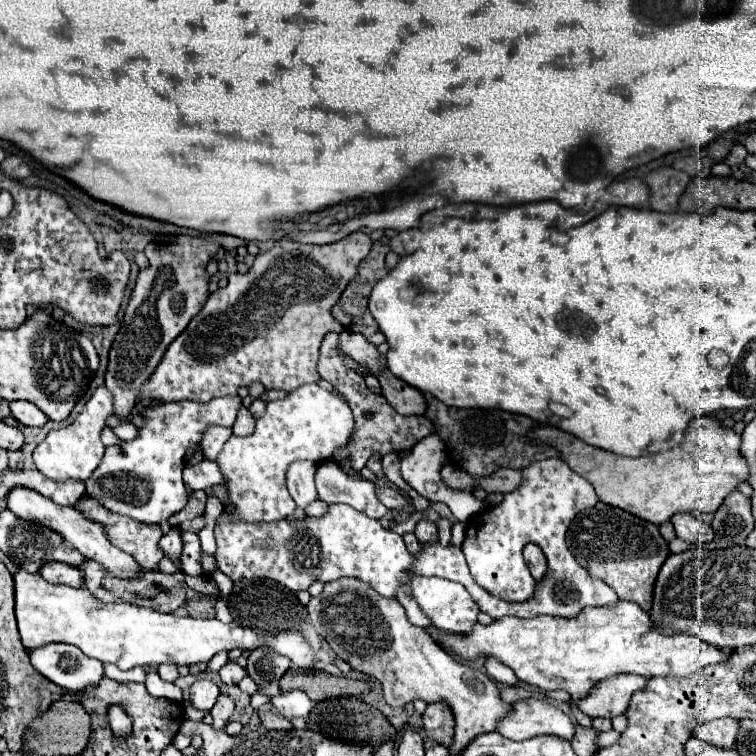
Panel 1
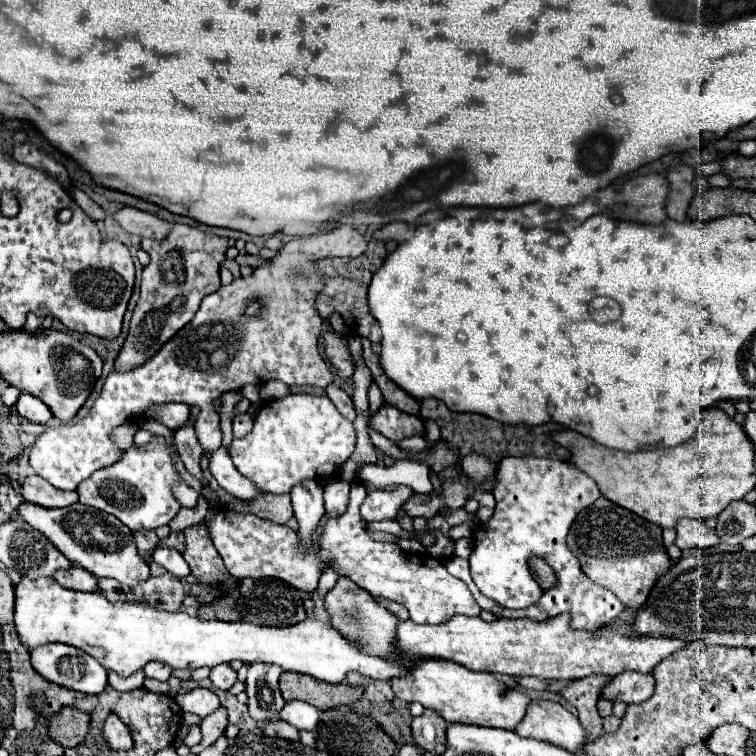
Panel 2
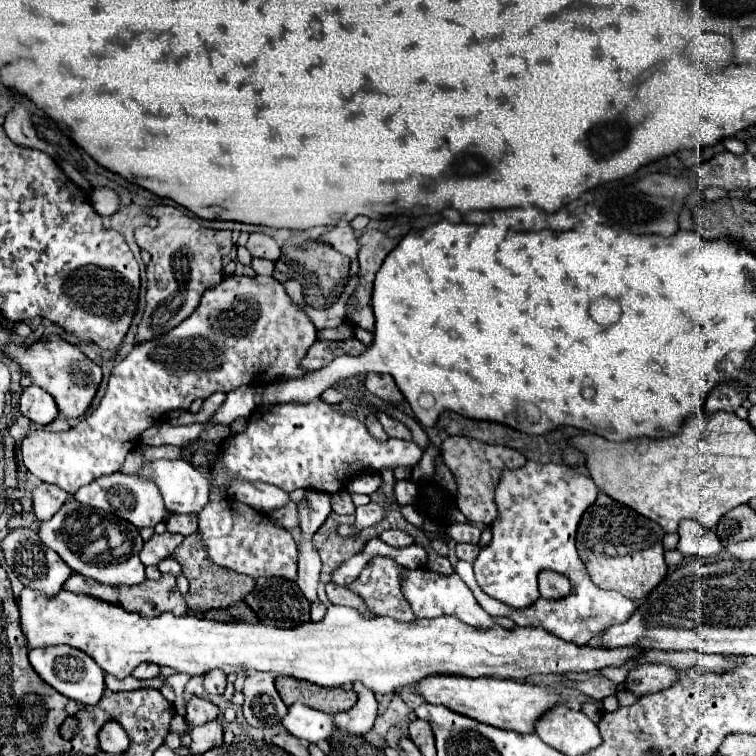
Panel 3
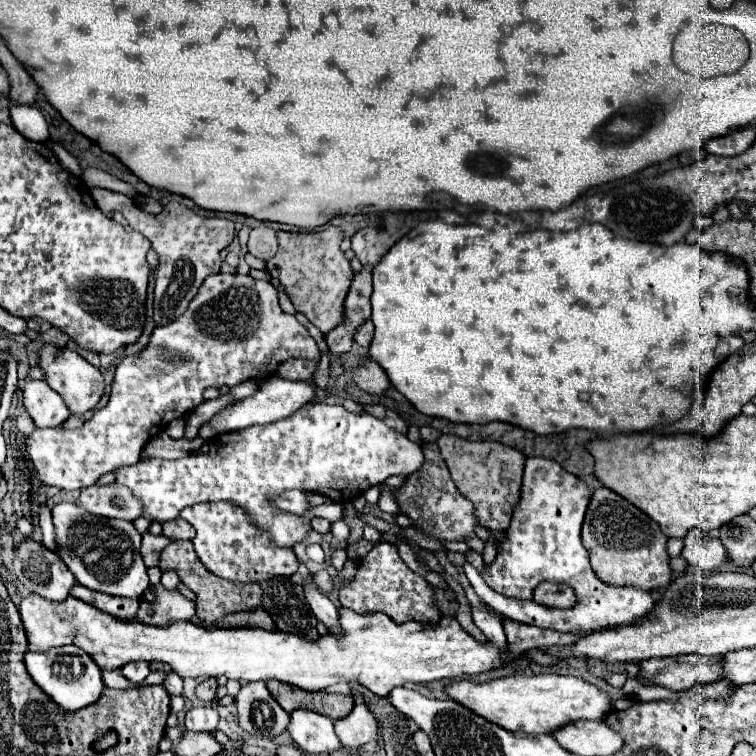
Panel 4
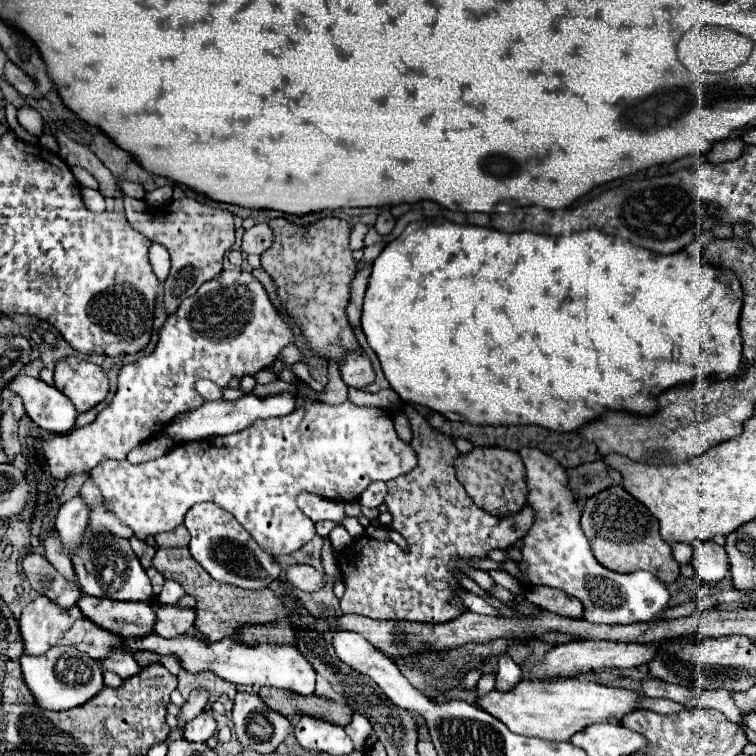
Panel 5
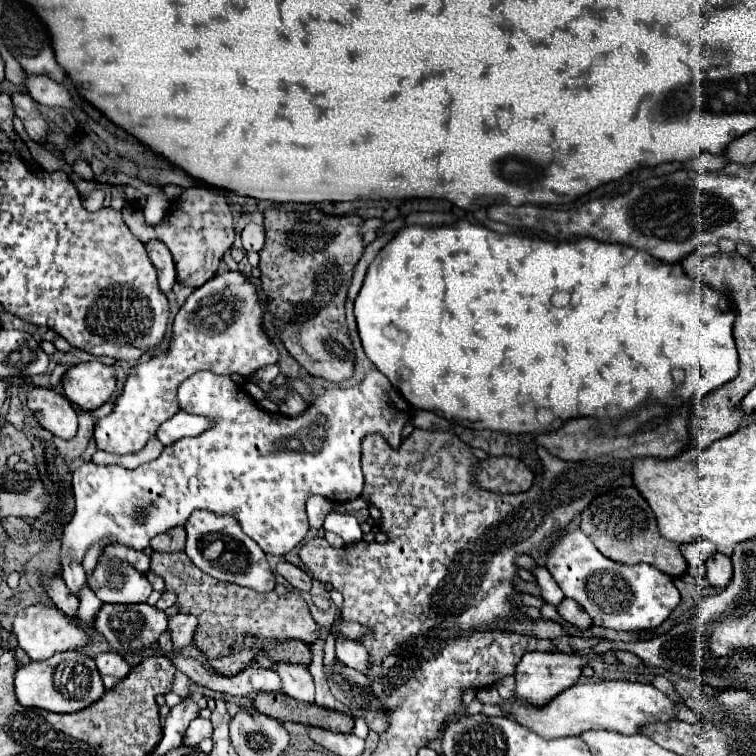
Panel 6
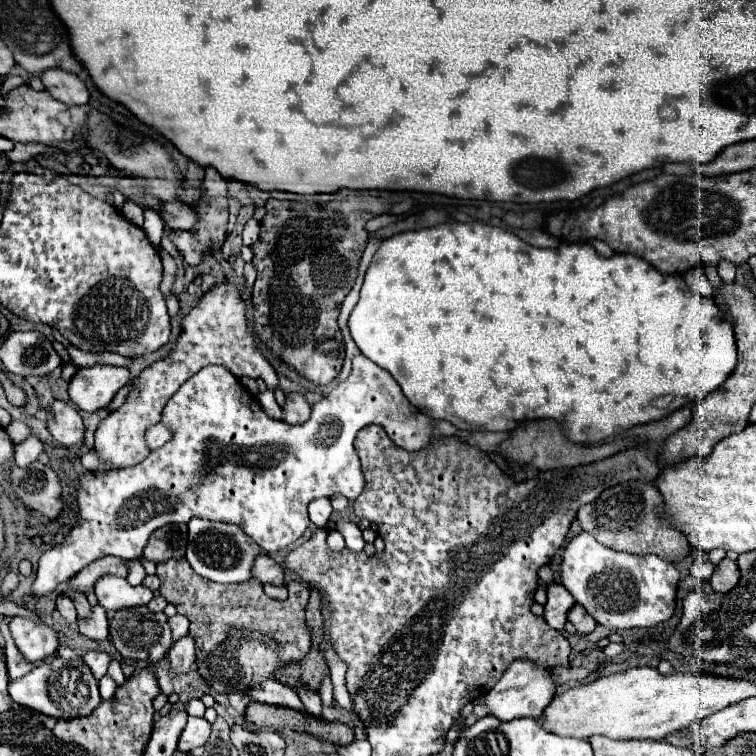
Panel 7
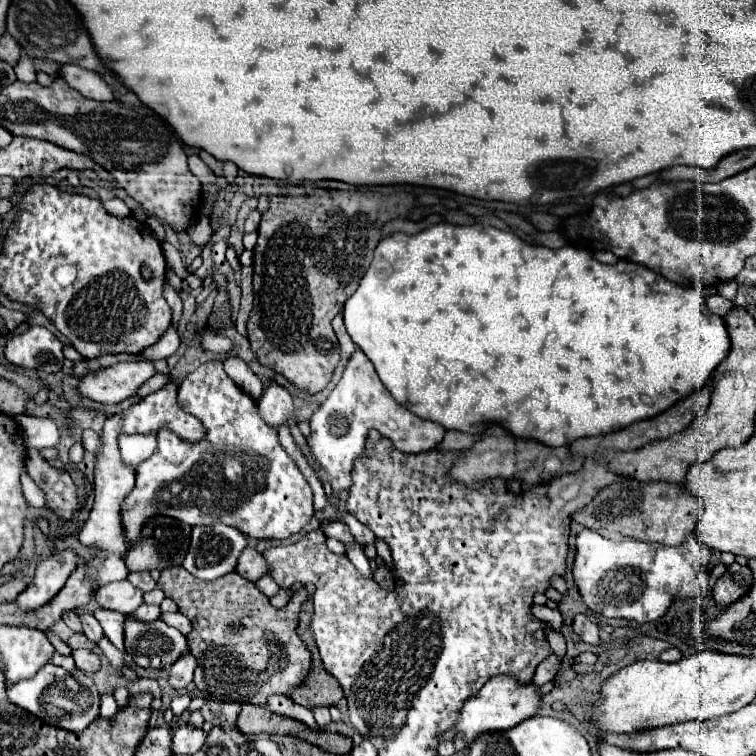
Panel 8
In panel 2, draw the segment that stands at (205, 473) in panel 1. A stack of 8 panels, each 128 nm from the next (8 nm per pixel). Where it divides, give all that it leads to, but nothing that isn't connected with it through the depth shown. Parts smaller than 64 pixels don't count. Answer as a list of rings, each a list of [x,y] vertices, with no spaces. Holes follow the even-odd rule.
[[[228,456],[228,468],[216,468],[216,466],[210,466],[214,468],[212,476],[216,478],[216,482],[220,484],[220,488],[224,488],[228,494],[232,494],[234,498],[238,500],[244,500],[244,502],[250,502],[254,500],[256,496],[264,494],[260,488],[256,488],[248,478],[244,478],[232,464],[230,456]]]

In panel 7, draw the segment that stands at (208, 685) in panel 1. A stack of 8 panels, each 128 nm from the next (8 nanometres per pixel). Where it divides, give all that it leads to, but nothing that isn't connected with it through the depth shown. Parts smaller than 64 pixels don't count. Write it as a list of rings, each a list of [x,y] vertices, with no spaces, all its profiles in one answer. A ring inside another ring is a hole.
[[[190,716],[186,728],[180,734],[178,750],[180,752],[190,752],[190,750],[194,750],[198,746],[204,746],[206,740],[208,740],[208,736],[210,736],[210,724],[204,718]]]

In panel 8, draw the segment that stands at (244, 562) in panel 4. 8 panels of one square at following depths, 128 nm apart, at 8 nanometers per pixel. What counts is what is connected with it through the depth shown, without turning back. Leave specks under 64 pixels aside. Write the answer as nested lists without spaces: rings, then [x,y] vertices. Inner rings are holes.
[[[202,524],[202,526],[194,526],[192,528],[192,542],[190,542],[190,552],[184,560],[184,568],[200,578],[200,580],[216,580],[224,574],[234,572],[236,568],[236,560],[240,556],[240,552],[246,548],[246,538],[240,530],[226,526],[226,524]]]

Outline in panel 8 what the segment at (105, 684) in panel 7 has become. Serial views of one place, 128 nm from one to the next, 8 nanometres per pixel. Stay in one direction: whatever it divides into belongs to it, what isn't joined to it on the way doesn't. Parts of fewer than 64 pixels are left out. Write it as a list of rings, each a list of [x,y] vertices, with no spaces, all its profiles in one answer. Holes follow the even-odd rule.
[[[112,694],[102,696],[102,704],[100,704],[100,718],[110,720],[110,718],[114,718],[114,716],[116,716],[116,712],[118,712],[118,706],[116,706],[114,696],[112,696]]]

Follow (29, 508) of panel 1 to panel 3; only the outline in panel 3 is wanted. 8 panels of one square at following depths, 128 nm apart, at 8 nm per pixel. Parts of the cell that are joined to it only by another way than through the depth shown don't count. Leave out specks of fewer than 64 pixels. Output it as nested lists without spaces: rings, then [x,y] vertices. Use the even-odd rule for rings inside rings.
[[[70,498],[48,522],[40,524],[38,534],[48,548],[52,548],[76,574],[84,578],[92,578],[112,588],[136,586],[146,580],[144,564],[138,558],[144,540],[134,524],[114,514],[84,506],[78,500]]]

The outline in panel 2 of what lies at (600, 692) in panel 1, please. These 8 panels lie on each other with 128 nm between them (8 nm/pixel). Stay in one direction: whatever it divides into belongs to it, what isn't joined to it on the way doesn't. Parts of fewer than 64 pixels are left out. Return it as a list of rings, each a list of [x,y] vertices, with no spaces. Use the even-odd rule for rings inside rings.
[[[622,672],[614,676],[612,684],[602,688],[602,696],[610,698],[612,702],[626,702],[626,704],[640,704],[648,700],[654,692],[654,676],[642,672]]]

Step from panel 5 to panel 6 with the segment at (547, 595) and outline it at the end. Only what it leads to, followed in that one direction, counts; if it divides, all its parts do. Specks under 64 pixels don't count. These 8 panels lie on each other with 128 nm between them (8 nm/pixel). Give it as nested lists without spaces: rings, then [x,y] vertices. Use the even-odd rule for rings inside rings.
[[[564,598],[562,604],[560,604],[556,610],[558,610],[558,614],[560,614],[566,622],[570,622],[570,624],[582,628],[582,630],[592,626],[592,618],[586,614],[586,610],[584,610],[578,602],[574,602],[574,600],[570,600],[570,598]]]

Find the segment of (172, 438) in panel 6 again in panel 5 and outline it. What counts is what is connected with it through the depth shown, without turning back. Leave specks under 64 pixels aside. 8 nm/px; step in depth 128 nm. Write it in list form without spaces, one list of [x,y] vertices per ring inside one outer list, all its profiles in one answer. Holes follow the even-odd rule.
[[[288,392],[276,394],[276,396],[268,396],[268,398],[258,398],[258,396],[244,396],[240,400],[228,402],[228,400],[218,400],[218,402],[204,402],[200,408],[192,410],[192,412],[184,412],[180,416],[176,416],[176,420],[172,420],[172,424],[168,424],[168,428],[164,428],[166,436],[176,440],[176,442],[188,442],[188,440],[206,440],[212,436],[220,436],[220,434],[232,434],[238,430],[244,430],[248,424],[252,424],[254,420],[264,420],[264,418],[272,418],[272,416],[284,416],[290,414],[296,408],[294,396]]]

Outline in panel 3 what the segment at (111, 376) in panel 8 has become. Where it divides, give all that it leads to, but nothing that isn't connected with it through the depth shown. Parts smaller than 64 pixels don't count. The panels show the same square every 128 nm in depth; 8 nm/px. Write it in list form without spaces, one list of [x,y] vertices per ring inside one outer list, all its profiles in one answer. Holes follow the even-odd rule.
[[[48,336],[48,338],[34,342],[30,348],[10,344],[6,348],[6,354],[12,360],[16,360],[24,372],[30,374],[32,384],[44,388],[46,392],[54,396],[62,416],[80,418],[86,414],[102,382],[102,372],[100,372],[100,366],[94,364],[88,356],[84,356],[76,346],[68,344],[60,336]]]

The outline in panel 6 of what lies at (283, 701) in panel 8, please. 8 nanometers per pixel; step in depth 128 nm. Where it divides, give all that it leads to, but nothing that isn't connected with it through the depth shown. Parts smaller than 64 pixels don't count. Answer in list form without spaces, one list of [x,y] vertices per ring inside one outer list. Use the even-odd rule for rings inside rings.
[[[176,656],[174,666],[182,670],[190,680],[194,680],[200,686],[226,692],[232,696],[248,696],[248,694],[260,694],[260,692],[282,692],[280,676],[276,676],[274,670],[262,670],[258,666],[250,666],[244,672],[228,678],[214,674],[206,670],[202,664],[194,664],[192,658]]]

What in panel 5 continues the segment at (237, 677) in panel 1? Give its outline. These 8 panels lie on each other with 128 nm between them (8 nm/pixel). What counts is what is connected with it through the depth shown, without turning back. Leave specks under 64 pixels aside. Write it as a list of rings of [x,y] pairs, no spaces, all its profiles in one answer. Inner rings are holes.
[[[194,690],[186,704],[178,712],[178,728],[184,728],[190,720],[194,720],[206,706],[208,702],[208,692],[206,690]]]

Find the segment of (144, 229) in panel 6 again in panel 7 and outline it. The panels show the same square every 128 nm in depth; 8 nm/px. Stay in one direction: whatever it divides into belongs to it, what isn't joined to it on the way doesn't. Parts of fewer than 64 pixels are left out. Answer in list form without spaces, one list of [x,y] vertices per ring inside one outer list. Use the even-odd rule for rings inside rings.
[[[206,166],[206,178],[202,182],[202,200],[196,208],[196,214],[198,214],[198,224],[192,232],[182,232],[182,230],[174,230],[172,232],[172,240],[176,244],[176,248],[182,252],[184,260],[190,264],[190,266],[196,266],[200,264],[202,260],[202,254],[206,250],[210,250],[212,246],[222,246],[224,240],[226,240],[226,222],[228,222],[228,202],[226,202],[226,194],[228,194],[228,182],[224,176],[220,176],[220,172],[212,166]]]

